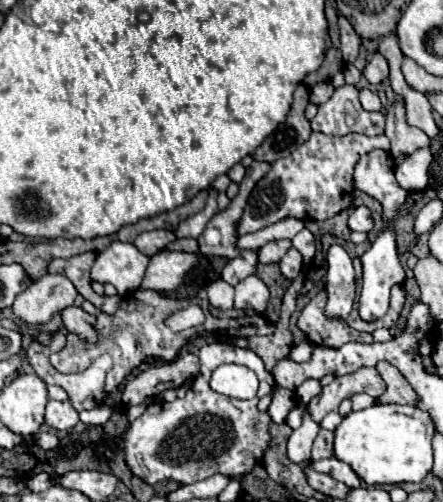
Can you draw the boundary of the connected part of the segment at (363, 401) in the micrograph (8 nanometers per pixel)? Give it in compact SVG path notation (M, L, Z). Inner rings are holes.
M354 394L350 400L352 400L352 410L364 410L376 404L376 400L368 394Z

